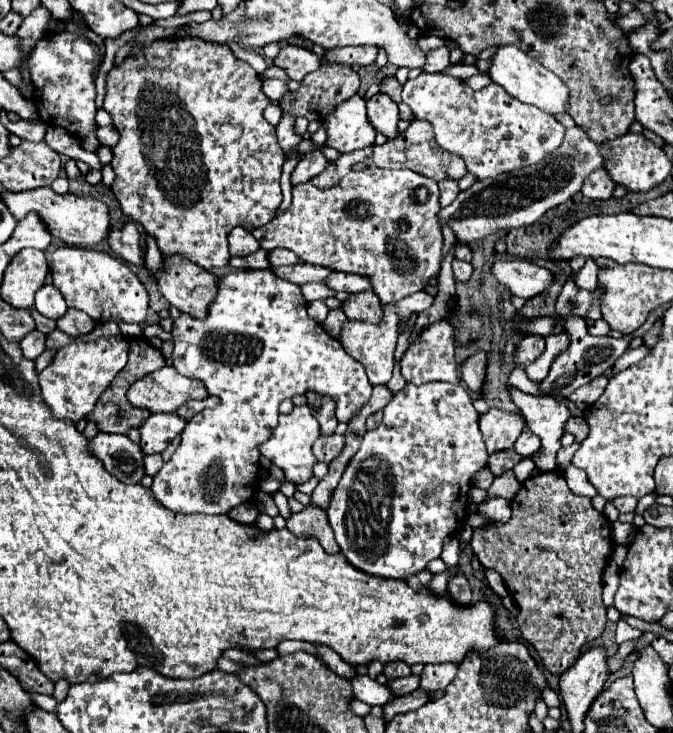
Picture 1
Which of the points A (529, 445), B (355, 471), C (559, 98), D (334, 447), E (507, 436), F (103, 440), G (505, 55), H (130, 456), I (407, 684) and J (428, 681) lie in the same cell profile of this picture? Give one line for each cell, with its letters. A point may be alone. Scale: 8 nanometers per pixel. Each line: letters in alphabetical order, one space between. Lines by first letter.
A
B
C G
D
E
F H
I
J

